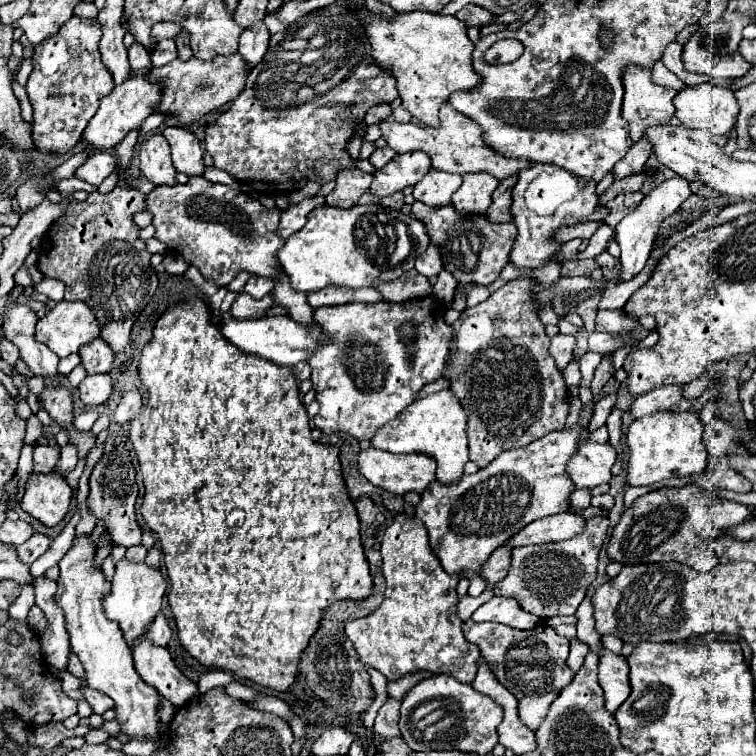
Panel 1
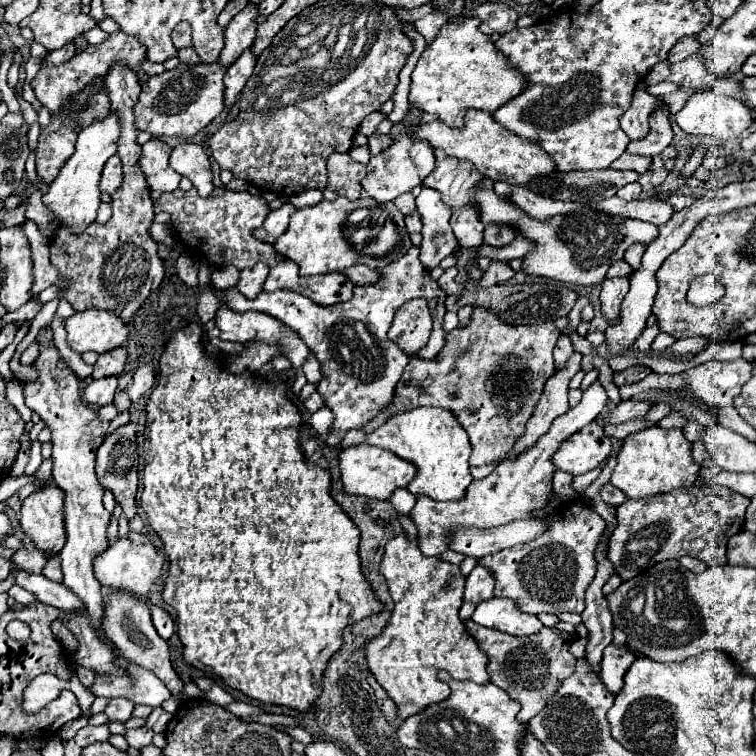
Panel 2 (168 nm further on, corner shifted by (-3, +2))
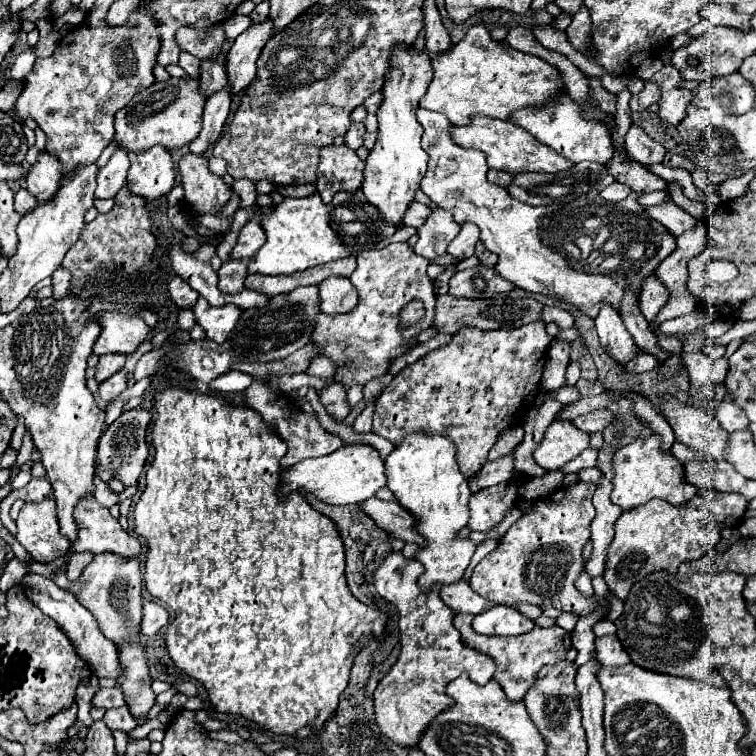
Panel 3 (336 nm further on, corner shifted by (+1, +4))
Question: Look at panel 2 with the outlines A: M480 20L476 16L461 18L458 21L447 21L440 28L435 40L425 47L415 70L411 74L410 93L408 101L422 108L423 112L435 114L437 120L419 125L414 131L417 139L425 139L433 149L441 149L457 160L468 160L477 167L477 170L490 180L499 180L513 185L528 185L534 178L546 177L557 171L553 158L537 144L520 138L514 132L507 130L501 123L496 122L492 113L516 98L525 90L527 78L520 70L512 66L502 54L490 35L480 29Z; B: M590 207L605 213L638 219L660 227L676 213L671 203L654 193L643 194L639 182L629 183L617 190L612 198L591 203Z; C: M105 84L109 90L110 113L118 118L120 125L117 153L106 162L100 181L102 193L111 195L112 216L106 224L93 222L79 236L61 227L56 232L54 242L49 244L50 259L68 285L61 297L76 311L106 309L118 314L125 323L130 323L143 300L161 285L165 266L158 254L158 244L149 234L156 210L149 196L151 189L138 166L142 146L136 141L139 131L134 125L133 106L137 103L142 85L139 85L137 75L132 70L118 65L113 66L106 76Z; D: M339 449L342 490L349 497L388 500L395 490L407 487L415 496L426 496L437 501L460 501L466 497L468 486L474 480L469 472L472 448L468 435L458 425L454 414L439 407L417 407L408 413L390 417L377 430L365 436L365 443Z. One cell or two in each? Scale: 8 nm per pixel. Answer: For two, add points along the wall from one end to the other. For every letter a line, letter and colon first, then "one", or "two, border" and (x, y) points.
A: two, border (491, 113), (470, 109), (464, 115), (461, 127), (454, 127), (437, 119)
B: two, border (616, 194), (625, 200), (636, 199), (643, 195)
C: two, border (118, 153), (121, 160), (122, 181), (120, 187), (111, 195)
D: two, border (363, 443), (384, 447), (406, 460), (414, 469), (407, 486)

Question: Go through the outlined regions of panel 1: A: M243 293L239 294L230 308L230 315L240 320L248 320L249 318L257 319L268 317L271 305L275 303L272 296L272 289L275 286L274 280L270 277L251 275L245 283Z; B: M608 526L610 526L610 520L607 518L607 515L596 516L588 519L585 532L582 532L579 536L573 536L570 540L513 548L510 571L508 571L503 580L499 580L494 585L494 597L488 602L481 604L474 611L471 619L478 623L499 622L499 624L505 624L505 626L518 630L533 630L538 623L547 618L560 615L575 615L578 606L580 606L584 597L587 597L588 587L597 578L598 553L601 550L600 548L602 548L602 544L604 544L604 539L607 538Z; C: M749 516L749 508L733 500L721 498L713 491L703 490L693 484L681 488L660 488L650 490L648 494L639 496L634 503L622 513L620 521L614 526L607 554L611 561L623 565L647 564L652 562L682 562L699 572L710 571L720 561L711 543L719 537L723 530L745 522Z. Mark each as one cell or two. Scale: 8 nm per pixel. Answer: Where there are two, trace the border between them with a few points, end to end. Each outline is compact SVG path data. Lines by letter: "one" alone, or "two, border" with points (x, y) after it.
A: two, border (243, 293), (246, 292), (256, 298), (261, 298), (267, 293), (271, 293)
B: two, border (494, 595), (513, 597), (524, 609), (534, 613), (542, 620)
C: one

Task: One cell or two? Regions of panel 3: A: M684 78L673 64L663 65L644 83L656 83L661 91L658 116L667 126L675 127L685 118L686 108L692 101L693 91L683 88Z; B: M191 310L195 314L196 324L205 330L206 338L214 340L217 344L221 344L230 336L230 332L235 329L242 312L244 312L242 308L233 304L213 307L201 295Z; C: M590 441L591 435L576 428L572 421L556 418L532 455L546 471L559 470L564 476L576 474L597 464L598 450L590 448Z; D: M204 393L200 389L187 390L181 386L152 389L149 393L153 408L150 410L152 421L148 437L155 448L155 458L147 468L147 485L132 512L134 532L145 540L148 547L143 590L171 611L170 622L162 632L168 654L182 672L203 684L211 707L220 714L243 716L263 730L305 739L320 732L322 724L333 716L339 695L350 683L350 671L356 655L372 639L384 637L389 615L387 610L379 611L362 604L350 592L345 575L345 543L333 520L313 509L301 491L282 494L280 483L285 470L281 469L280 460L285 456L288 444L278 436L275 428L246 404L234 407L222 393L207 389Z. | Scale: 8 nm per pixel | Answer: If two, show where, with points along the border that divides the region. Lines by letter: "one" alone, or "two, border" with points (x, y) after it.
A: one
B: one
C: two, border (589, 447), (573, 458), (558, 469)
D: one

